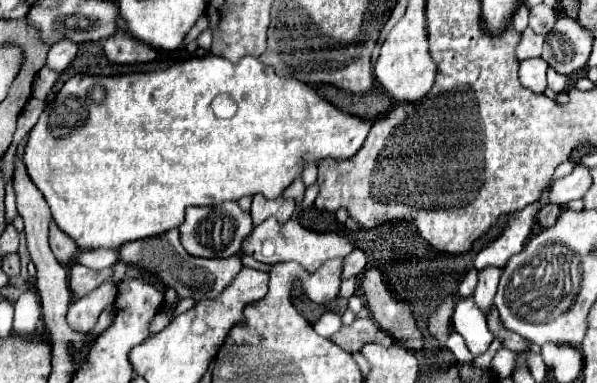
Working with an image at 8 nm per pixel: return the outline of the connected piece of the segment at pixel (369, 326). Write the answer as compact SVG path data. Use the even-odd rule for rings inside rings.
M356 318L352 326L342 326L340 332L332 336L332 342L336 342L340 348L348 352L358 352L364 342L378 342L382 346L392 346L394 342L386 340L388 334L376 326L372 318Z

